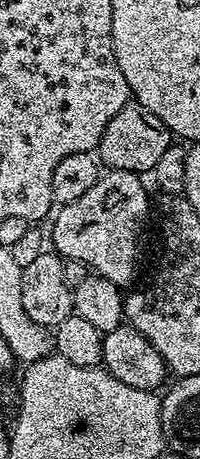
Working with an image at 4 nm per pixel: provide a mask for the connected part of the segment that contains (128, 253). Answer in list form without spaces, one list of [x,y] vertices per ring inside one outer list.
[[[111,168],[102,170],[99,174],[100,183],[93,185],[79,203],[64,208],[59,213],[61,215],[53,227],[54,252],[64,260],[69,259],[91,267],[94,274],[112,281],[120,289],[128,288],[126,286],[134,279],[139,267],[141,243],[151,211],[149,195],[139,179],[140,176],[132,171]]]

